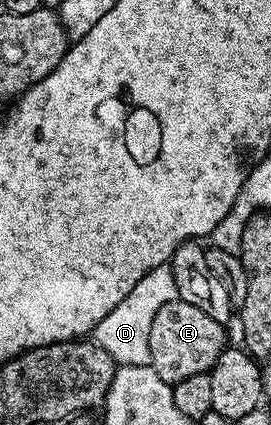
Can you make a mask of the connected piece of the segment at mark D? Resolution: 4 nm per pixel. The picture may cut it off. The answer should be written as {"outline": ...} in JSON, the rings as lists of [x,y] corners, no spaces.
{"outline":[[[170,264],[161,267],[153,267],[101,323],[97,323],[93,330],[93,340],[95,344],[109,351],[109,355],[115,361],[116,366],[120,365],[150,365],[151,356],[149,355],[149,330],[153,327],[153,318],[156,317],[157,311],[165,307],[165,303],[178,300],[178,289],[175,285]]]}

